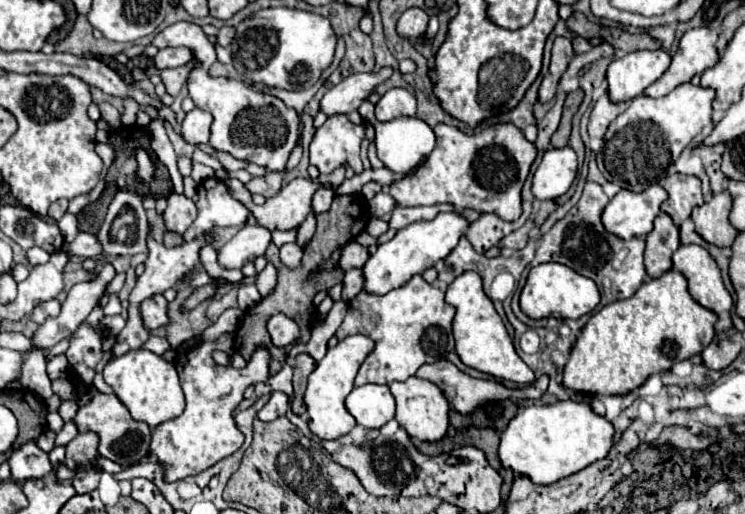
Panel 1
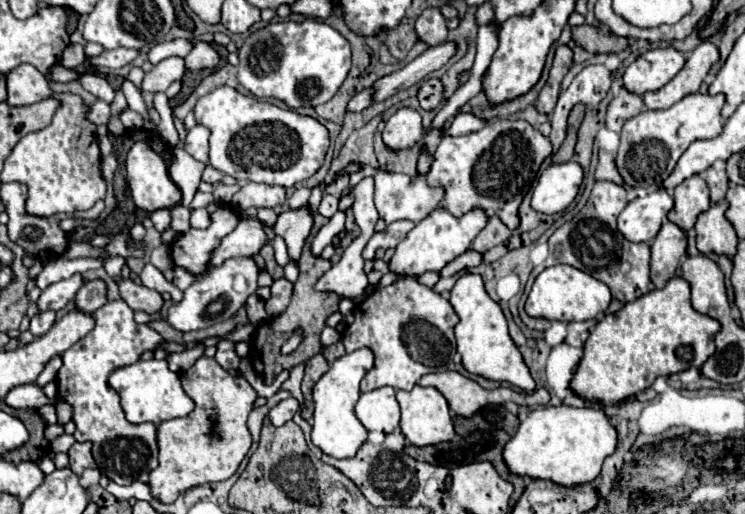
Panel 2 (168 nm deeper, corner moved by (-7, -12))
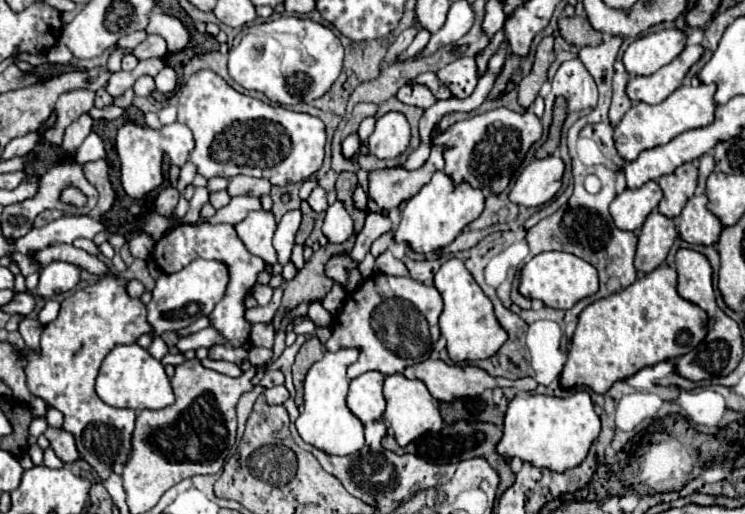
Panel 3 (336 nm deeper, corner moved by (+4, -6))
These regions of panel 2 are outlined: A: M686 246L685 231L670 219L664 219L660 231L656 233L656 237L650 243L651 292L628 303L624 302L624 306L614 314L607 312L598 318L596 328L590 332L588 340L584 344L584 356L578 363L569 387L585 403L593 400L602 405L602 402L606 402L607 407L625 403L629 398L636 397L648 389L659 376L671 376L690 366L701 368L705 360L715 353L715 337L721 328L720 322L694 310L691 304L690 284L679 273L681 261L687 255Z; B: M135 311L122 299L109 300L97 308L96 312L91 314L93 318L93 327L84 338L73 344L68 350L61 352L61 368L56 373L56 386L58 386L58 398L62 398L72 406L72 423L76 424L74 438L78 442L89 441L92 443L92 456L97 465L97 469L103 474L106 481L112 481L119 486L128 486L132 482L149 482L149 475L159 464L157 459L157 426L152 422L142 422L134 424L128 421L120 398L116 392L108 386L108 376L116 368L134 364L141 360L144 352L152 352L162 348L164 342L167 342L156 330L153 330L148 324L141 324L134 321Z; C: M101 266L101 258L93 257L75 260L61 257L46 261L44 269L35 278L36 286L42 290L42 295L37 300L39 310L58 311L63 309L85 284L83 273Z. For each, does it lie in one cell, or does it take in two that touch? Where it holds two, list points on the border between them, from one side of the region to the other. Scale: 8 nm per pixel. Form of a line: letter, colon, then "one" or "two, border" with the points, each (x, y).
A: two, border (679, 273), (674, 275), (662, 287), (652, 288)
B: one
C: two, border (82, 275), (78, 272), (73, 273), (69, 277), (50, 283), (43, 291)

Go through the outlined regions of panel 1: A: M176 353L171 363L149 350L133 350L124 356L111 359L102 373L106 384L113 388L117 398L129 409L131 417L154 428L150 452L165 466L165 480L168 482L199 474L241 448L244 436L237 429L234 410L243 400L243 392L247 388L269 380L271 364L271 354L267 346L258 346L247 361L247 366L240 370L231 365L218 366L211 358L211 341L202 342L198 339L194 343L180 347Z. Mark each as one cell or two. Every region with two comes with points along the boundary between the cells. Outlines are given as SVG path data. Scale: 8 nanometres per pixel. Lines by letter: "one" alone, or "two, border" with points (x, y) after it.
A: two, border (173, 363), (184, 394), (185, 404), (180, 413), (162, 421), (154, 428)

